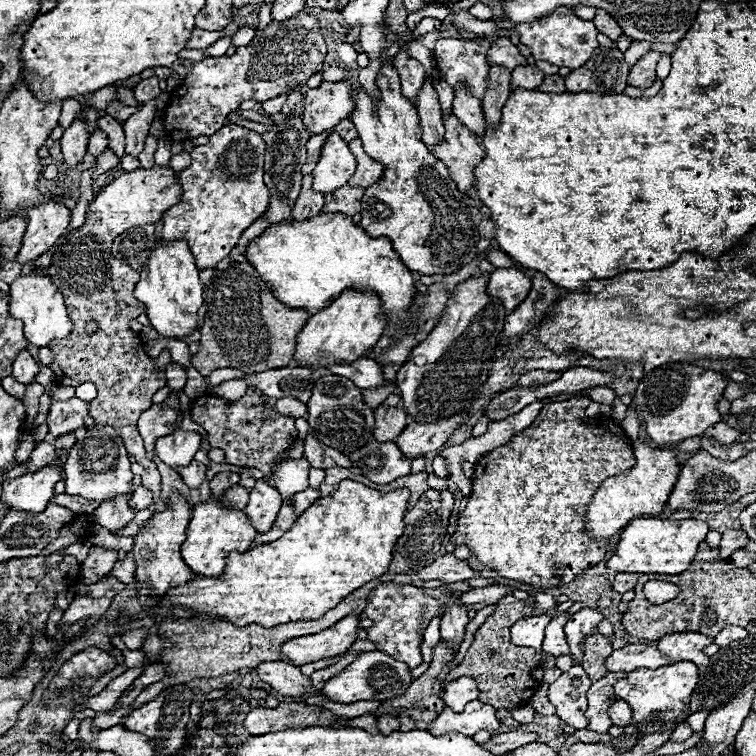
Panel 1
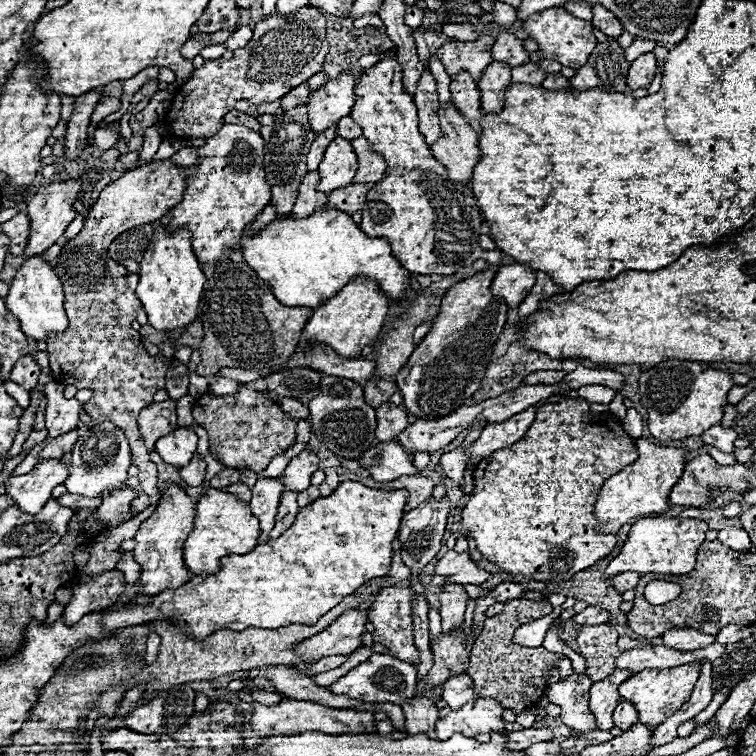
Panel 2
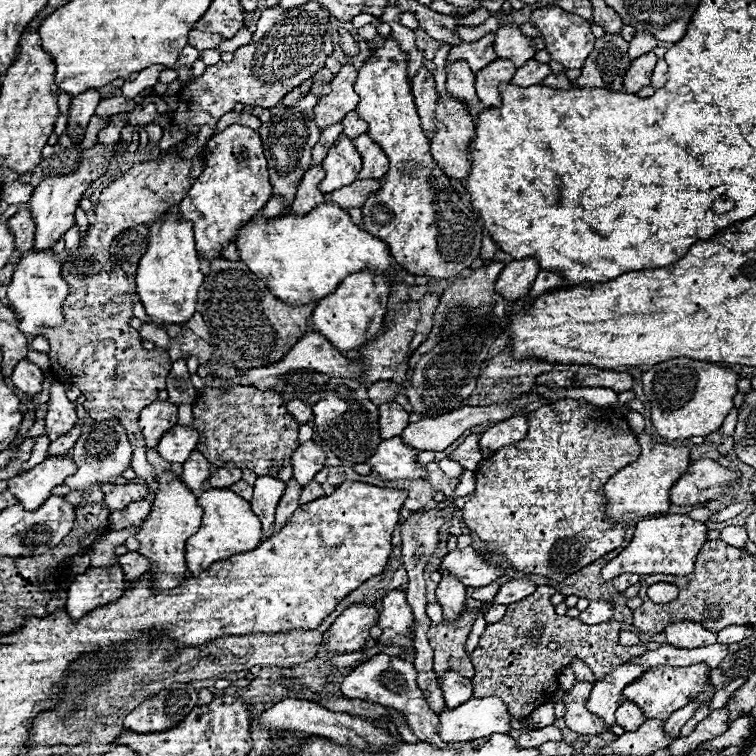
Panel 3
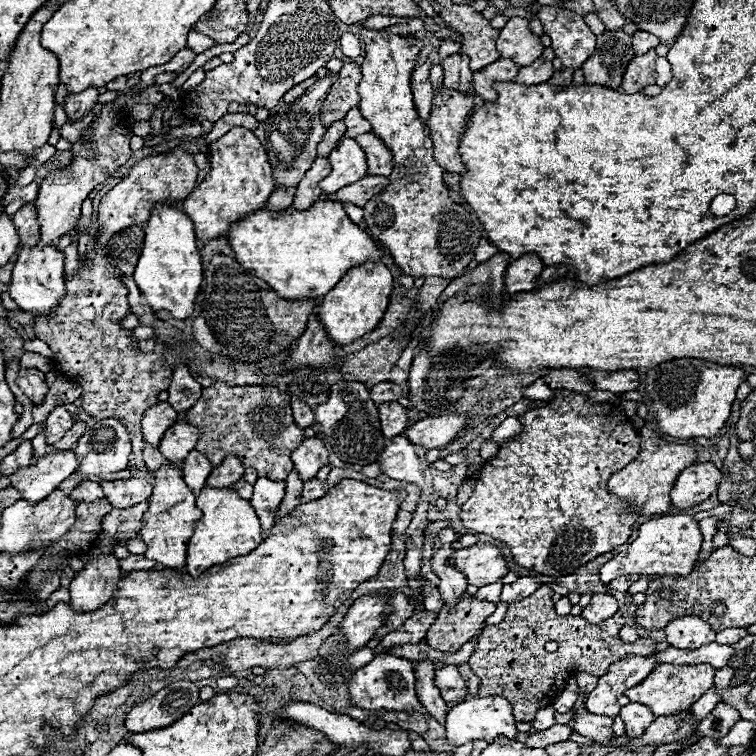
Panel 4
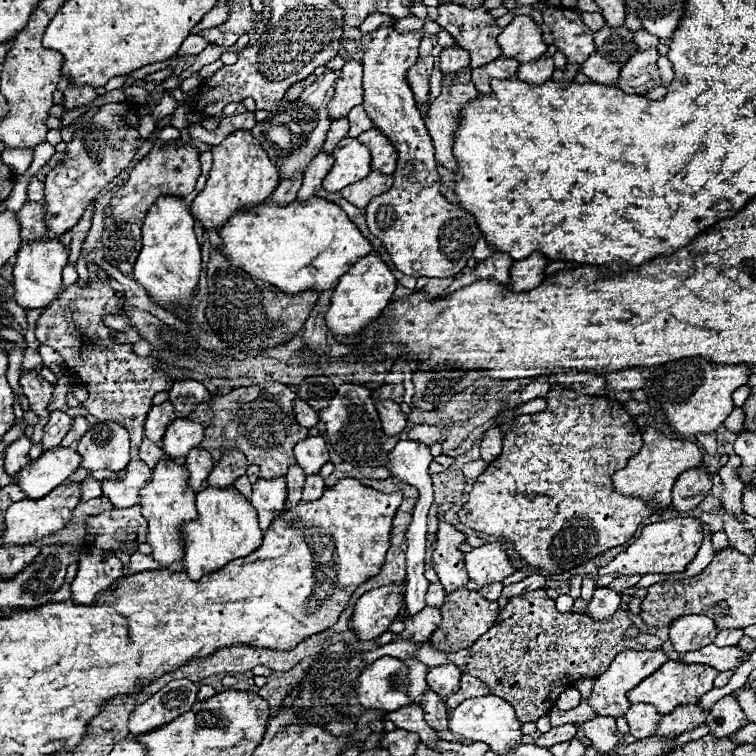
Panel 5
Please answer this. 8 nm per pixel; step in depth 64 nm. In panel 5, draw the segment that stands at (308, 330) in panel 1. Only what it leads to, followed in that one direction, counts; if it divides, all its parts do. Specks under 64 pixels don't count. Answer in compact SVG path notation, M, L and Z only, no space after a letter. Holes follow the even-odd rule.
M368 254L368 256L360 258L354 266L350 266L350 270L340 278L340 282L334 288L330 310L326 314L328 328L338 338L348 338L348 336L358 334L366 324L374 322L382 314L382 310L390 304L396 284L398 282L396 282L392 270L380 260L380 256Z

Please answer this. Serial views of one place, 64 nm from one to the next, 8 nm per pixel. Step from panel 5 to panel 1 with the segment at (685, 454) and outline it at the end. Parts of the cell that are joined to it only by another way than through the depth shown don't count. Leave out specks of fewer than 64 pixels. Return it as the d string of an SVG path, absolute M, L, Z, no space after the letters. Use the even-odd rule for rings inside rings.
M638 440L634 442L634 454L638 458L636 466L630 468L626 474L606 478L588 504L586 528L588 534L592 534L594 538L610 538L620 532L630 520L640 516L654 516L666 508L668 496L672 494L682 464L672 450L650 448Z

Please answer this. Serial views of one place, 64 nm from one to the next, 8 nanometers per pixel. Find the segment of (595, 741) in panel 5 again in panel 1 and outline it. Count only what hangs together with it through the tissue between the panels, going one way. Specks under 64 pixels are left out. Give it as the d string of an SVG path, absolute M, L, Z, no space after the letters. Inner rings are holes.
M572 666L564 672L556 682L550 684L548 700L556 706L556 714L574 730L588 728L590 720L584 716L588 708L586 692L590 688L590 678L582 670L582 666Z

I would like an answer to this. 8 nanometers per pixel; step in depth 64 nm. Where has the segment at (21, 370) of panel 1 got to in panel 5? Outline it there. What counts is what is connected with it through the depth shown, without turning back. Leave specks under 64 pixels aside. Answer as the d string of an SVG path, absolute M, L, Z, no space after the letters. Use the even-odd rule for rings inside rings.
M24 372L20 376L20 386L22 386L24 396L30 402L30 410L36 412L36 416L38 416L38 422L34 424L34 434L30 436L30 440L34 444L38 444L40 438L42 438L42 430L44 430L48 416L50 416L48 406L52 402L50 398L52 398L52 392L54 392L54 384L50 384L48 380L44 380L42 376L38 376L34 372Z

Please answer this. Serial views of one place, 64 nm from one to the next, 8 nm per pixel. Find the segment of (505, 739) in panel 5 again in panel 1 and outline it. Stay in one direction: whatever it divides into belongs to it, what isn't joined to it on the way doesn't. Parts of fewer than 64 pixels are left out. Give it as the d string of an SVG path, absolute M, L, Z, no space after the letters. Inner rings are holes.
M472 700L466 704L462 712L454 712L448 706L438 714L438 718L432 722L430 732L434 736L442 736L448 732L458 730L460 734L474 736L480 730L498 730L500 720L496 718L496 708L490 704L484 704L480 700Z

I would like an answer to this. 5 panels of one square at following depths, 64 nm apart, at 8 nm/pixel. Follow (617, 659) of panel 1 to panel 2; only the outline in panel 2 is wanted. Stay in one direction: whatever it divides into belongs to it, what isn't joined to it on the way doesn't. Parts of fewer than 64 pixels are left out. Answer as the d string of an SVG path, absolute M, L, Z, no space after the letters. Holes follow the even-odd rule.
M664 644L660 646L652 646L652 648L634 648L634 650L626 650L624 654L618 656L616 660L616 668L622 666L626 670L646 670L646 668L674 668L674 666L682 666L682 664L694 664L694 662L714 662L716 658L720 658L724 654L724 646L722 644L710 644L702 650L692 650L692 652L678 652L672 650Z

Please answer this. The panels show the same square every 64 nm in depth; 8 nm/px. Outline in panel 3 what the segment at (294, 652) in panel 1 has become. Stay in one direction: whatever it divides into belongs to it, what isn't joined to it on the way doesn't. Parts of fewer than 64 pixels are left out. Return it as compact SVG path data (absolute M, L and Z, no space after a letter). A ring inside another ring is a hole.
M354 604L342 612L330 630L324 634L324 644L330 652L362 650L370 628L378 624L378 604Z

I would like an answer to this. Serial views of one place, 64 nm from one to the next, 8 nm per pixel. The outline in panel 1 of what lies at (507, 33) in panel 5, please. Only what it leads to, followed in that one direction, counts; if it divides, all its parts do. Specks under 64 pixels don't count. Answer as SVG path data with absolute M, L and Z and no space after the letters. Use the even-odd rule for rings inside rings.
M500 36L488 50L488 64L504 66L506 70L512 72L516 66L526 64L526 58L518 52L518 48L510 42L508 36Z

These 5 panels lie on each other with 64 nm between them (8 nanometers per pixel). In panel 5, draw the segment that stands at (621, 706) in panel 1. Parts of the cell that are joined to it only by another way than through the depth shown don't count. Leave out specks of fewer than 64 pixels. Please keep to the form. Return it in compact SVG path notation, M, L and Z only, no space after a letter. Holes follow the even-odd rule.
M632 704L624 718L630 724L630 734L636 736L638 740L654 736L656 728L662 720L662 714L656 710L656 706L650 704Z

